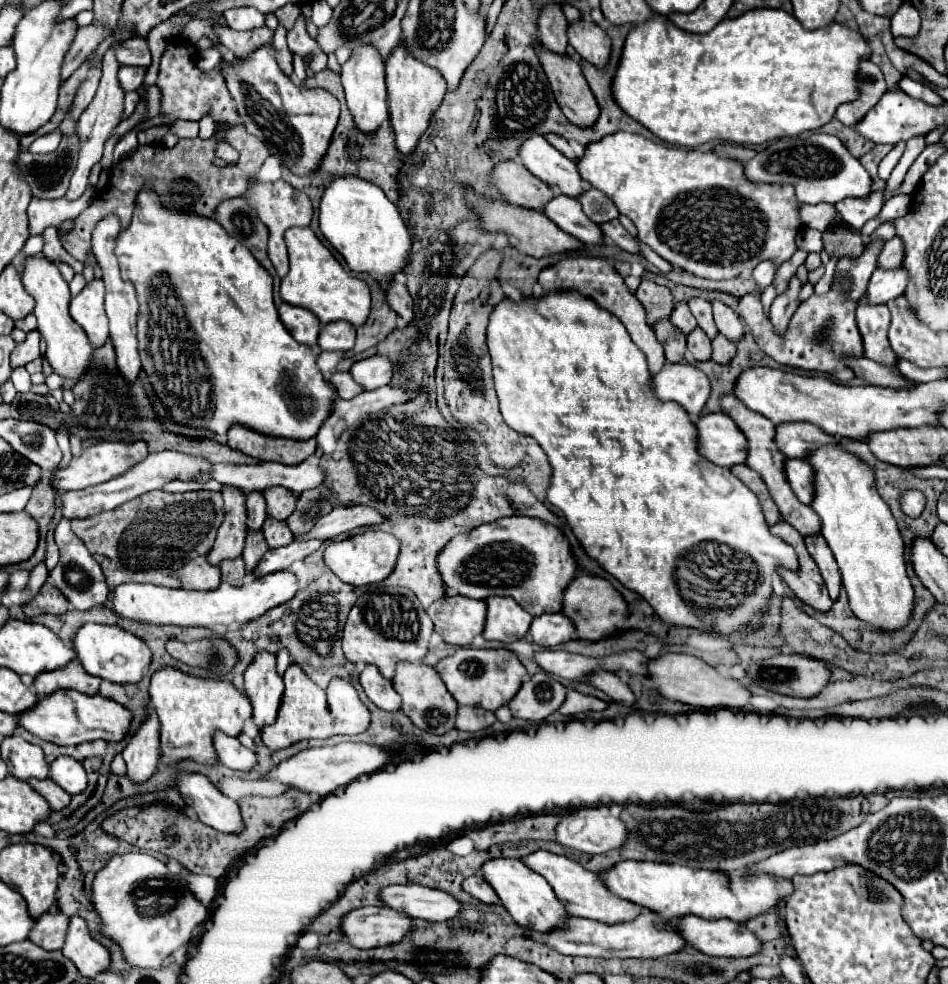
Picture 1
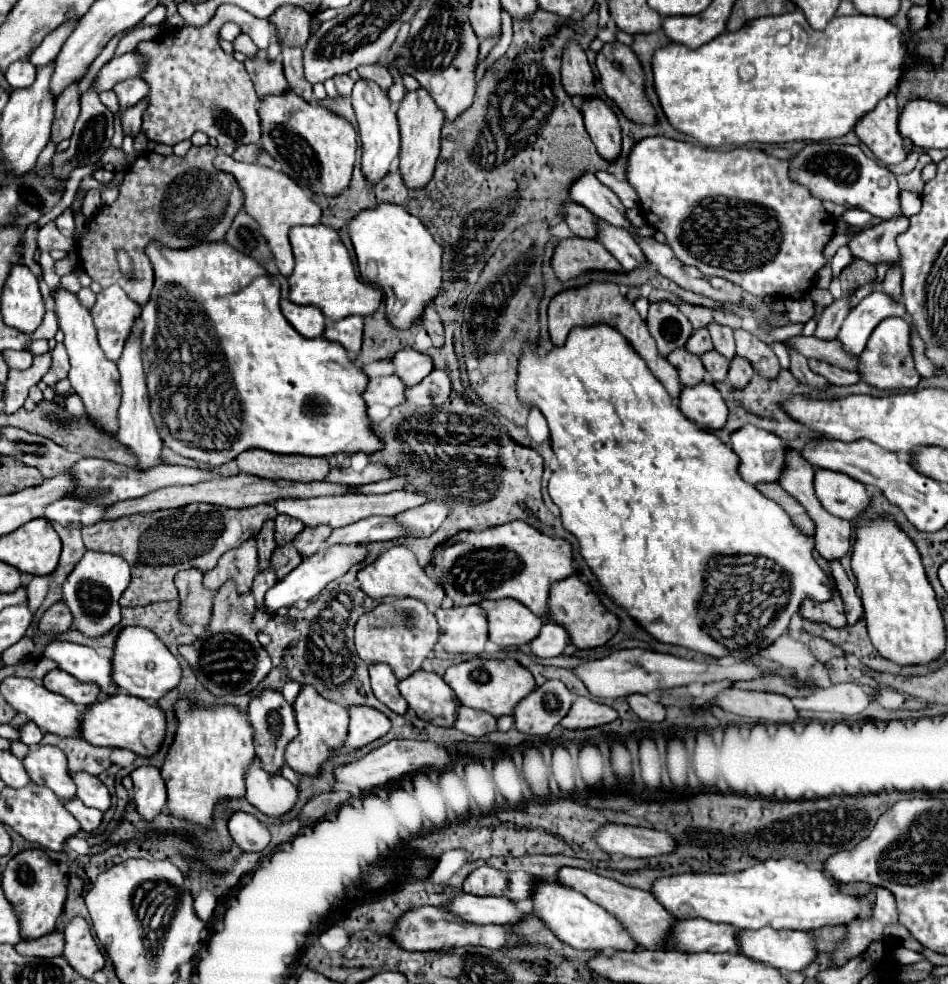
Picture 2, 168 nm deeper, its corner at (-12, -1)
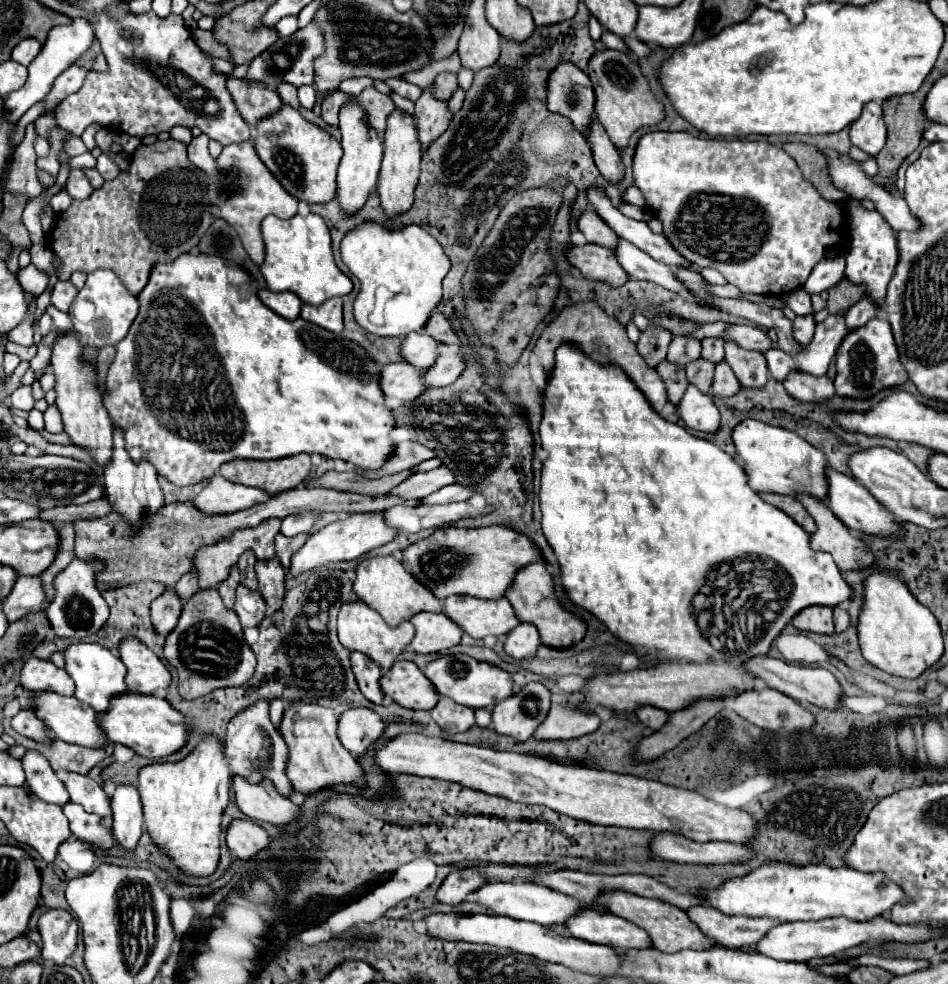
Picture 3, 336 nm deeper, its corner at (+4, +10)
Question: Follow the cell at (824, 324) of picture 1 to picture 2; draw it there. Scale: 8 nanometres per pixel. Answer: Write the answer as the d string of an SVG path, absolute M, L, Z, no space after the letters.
M808 359L808 365L814 373L826 377L832 385L852 385L860 381L860 375L856 371L848 371L848 369L840 369L836 365L828 365L816 359Z

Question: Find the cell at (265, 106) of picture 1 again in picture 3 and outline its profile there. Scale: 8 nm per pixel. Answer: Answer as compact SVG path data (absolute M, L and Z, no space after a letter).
M282 104L280 110L258 120L254 148L278 182L298 200L322 204L336 196L336 168L342 158L340 142L324 128L308 122L290 104Z

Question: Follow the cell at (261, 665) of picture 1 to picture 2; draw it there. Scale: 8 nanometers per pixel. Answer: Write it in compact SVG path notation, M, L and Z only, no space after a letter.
M266 689L260 697L254 697L248 707L248 721L252 723L254 729L254 747L256 747L256 757L260 759L264 771L270 775L280 775L280 769L284 765L284 751L288 743L298 735L296 727L296 717L292 705L288 705L282 697L280 691Z

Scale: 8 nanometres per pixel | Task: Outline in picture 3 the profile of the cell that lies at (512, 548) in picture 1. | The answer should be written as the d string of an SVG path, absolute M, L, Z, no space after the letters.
M484 526L484 528L438 528L424 540L414 542L402 550L402 564L424 584L436 598L446 600L452 594L470 594L476 598L502 598L512 586L516 572L542 558L534 542L508 526Z

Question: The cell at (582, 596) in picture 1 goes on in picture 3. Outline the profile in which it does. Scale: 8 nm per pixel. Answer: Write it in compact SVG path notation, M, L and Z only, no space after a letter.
M538 562L528 564L526 568L520 568L520 572L514 578L512 588L506 592L506 598L510 600L516 616L520 622L530 622L538 628L542 644L552 646L552 648L568 648L574 646L576 642L580 642L584 638L584 634L588 632L588 624L562 608L556 590L554 590L554 578L552 574Z

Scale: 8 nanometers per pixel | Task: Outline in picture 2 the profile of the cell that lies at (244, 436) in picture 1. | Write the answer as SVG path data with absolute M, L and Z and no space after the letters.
M250 449L238 455L238 471L262 479L286 481L324 481L330 465L326 457L300 457L300 455L272 455L268 451Z

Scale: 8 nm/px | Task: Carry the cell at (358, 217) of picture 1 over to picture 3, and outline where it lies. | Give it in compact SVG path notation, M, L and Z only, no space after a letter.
M366 220L346 232L340 250L342 262L362 284L354 302L354 318L376 336L404 338L408 332L420 330L442 300L442 280L450 270L450 260L436 238L418 224L386 228Z

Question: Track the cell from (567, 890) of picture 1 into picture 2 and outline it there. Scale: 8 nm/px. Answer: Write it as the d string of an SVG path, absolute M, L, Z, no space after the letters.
M562 867L560 873L558 873L558 879L564 881L564 885L568 885L568 887L580 891L582 895L586 895L596 905L604 907L616 919L620 919L620 923L628 929L628 933L638 941L640 947L644 947L644 949L668 949L666 941L668 941L668 933L674 929L676 917L672 913L668 913L656 901L656 897L652 893L636 889L636 887L622 885L622 883L614 881L614 879L606 879L606 877L596 875L592 871L574 869L574 867Z

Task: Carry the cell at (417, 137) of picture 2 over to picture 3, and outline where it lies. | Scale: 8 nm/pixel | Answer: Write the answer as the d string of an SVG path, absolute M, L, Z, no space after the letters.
M394 110L388 116L388 124L384 132L384 160L382 160L382 168L378 176L378 186L376 186L380 200L382 200L382 208L388 216L406 212L410 208L414 188L420 176L420 158L422 158L422 144L418 140L416 118L410 116L408 112Z

